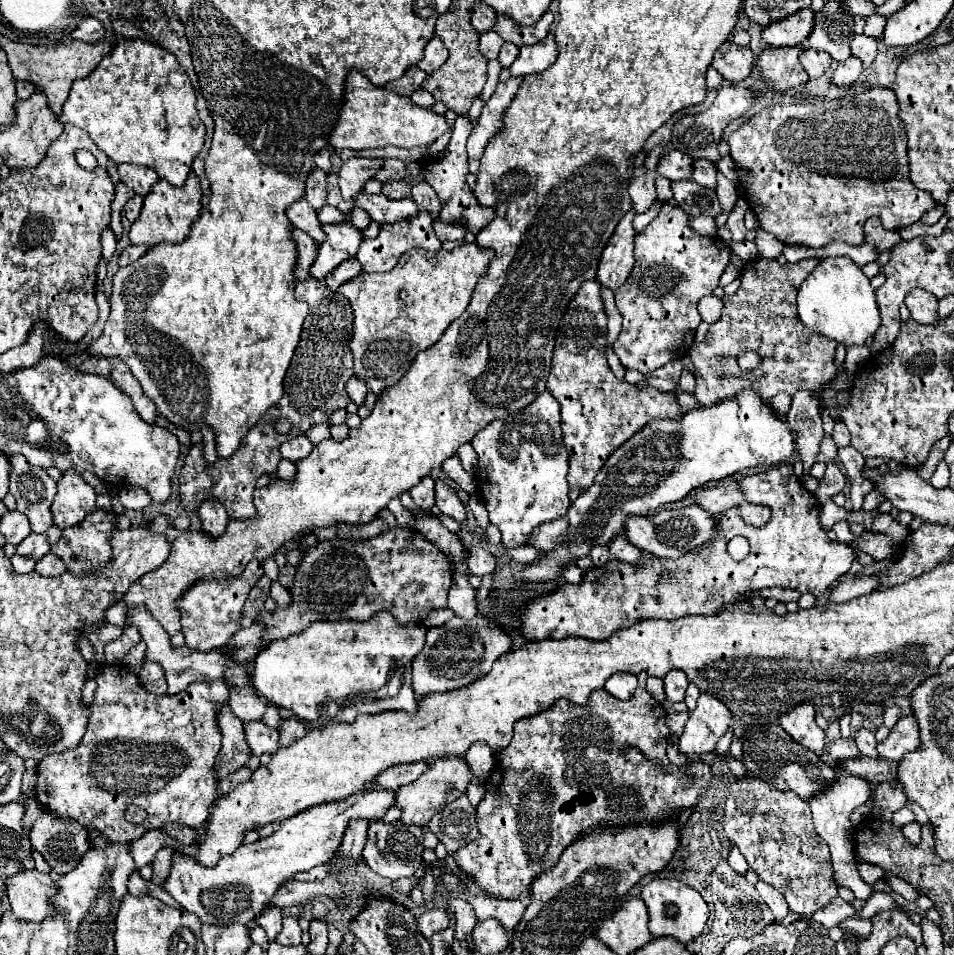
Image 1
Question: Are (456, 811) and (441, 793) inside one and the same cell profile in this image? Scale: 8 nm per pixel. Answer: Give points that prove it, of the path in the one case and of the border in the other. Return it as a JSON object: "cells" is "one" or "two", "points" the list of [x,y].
{"cells":"two","points":[[425,828],[431,821],[431,818],[437,815],[437,812],[440,812],[447,804],[466,794]]}

